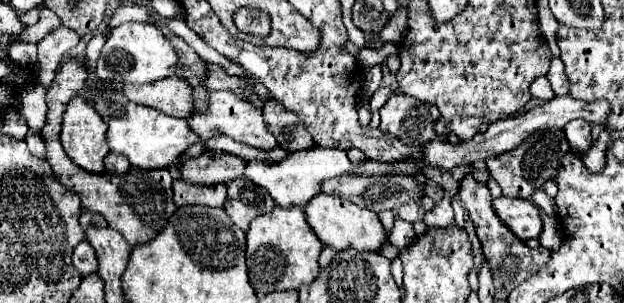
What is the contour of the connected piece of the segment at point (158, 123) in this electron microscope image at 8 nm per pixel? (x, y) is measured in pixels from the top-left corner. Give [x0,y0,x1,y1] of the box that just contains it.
[96,94,200,170]

